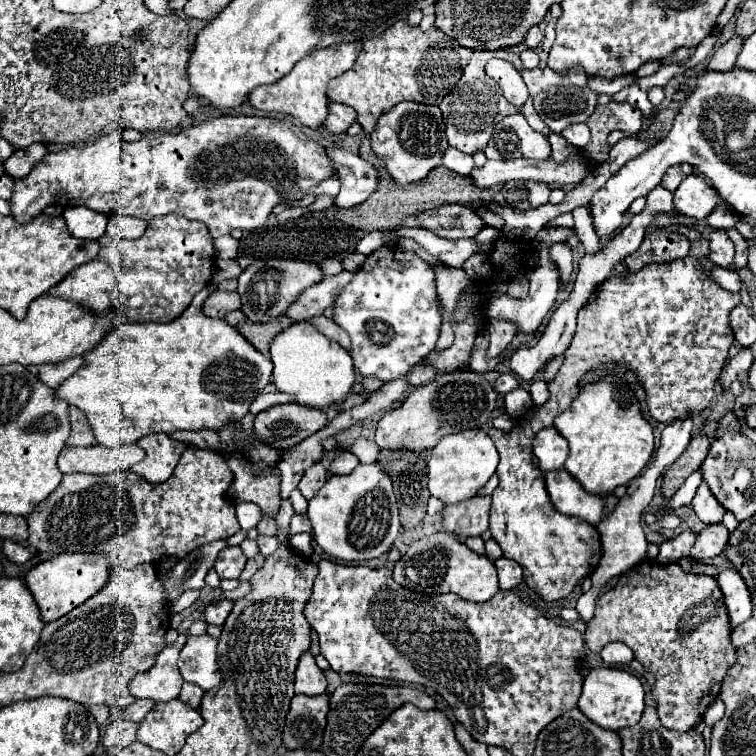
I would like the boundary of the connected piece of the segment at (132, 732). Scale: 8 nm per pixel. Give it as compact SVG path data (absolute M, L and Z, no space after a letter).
M117 719L115 723L111 723L107 727L103 743L105 743L107 749L111 749L111 747L127 747L129 743L137 741L137 729L139 729L137 723Z

